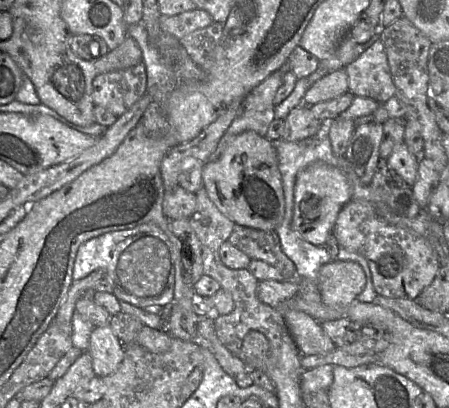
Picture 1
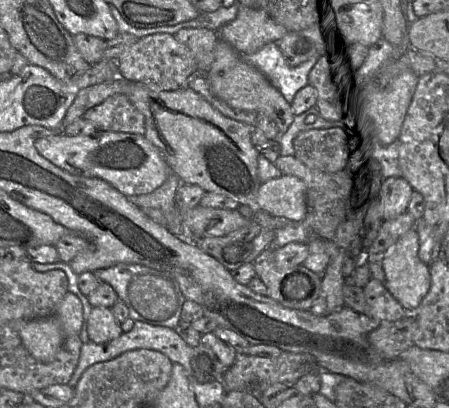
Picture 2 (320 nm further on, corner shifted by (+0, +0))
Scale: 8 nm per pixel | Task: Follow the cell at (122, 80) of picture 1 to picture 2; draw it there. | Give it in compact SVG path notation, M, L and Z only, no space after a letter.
M124 93L110 95L100 104L86 110L83 117L100 131L145 133L144 115Z

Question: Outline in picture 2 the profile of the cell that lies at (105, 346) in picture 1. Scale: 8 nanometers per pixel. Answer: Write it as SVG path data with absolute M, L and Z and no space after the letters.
M93 307L87 321L89 340L96 344L108 343L119 337L122 324L109 307Z

